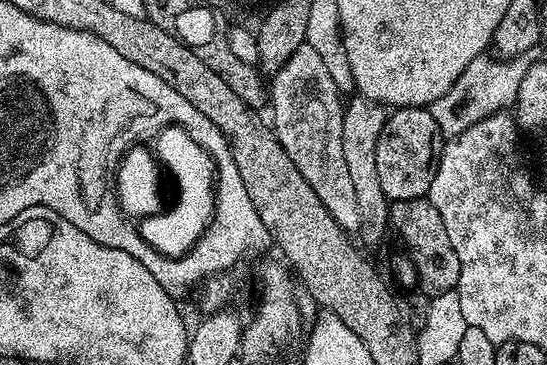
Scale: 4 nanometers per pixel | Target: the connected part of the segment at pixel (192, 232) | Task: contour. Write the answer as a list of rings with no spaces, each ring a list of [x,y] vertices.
[[[177,124],[162,130],[155,138],[154,145],[154,153],[159,164],[166,169],[168,167],[174,173],[178,193],[170,209],[168,207],[165,213],[159,212],[143,218],[138,228],[141,236],[165,258],[178,258],[194,247],[213,218],[216,168],[210,154]]]

